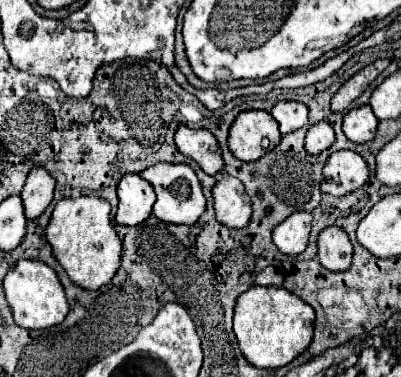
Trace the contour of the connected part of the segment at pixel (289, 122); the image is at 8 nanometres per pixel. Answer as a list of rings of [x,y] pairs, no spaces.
[[[280,101],[272,107],[270,115],[278,121],[282,135],[292,133],[308,123],[308,107],[298,101]]]

